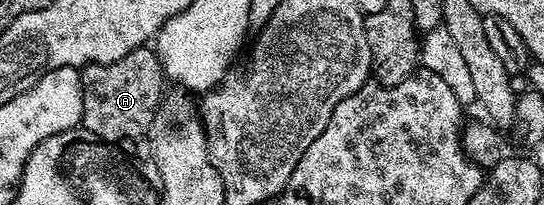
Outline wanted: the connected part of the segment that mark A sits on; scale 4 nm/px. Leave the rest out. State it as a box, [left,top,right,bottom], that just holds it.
[81,46,164,158]

